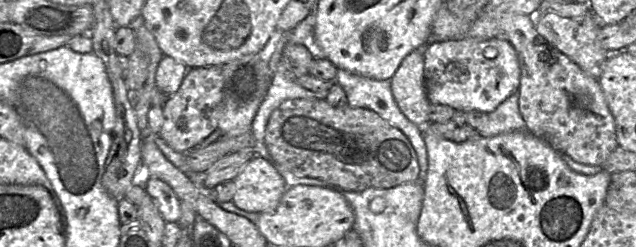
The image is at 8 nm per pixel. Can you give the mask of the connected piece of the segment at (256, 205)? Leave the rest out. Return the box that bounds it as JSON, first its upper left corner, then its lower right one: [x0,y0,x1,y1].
[232,156,288,213]

